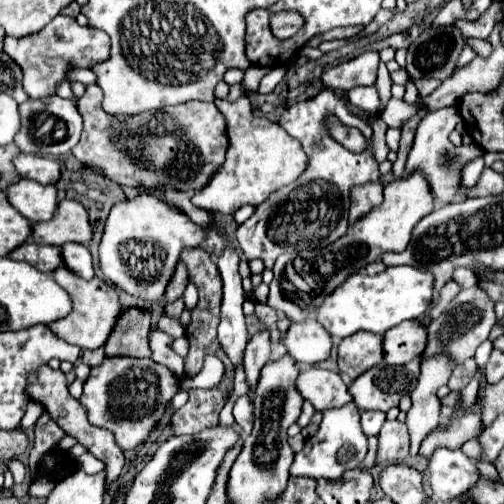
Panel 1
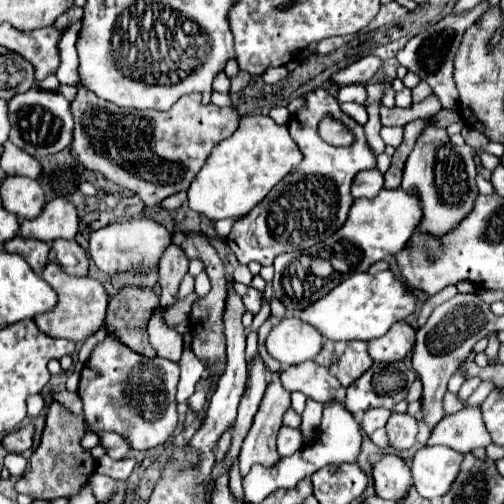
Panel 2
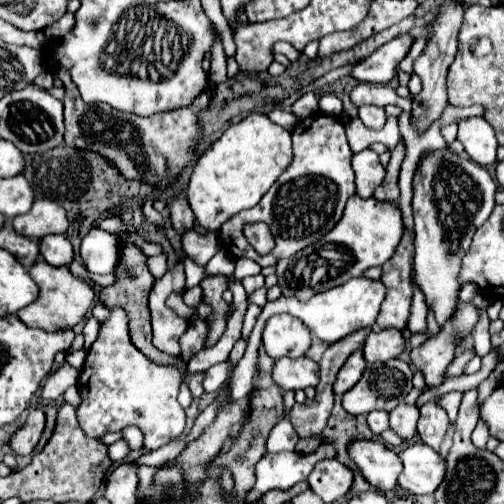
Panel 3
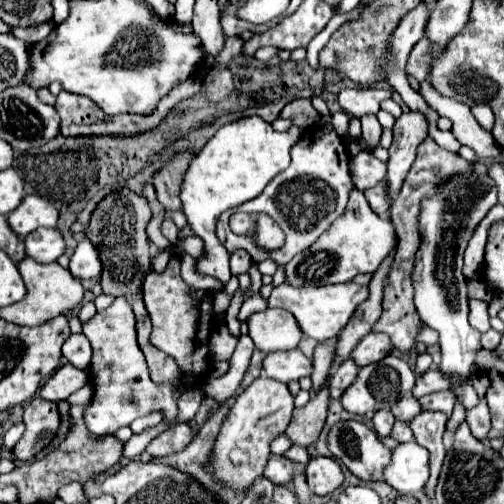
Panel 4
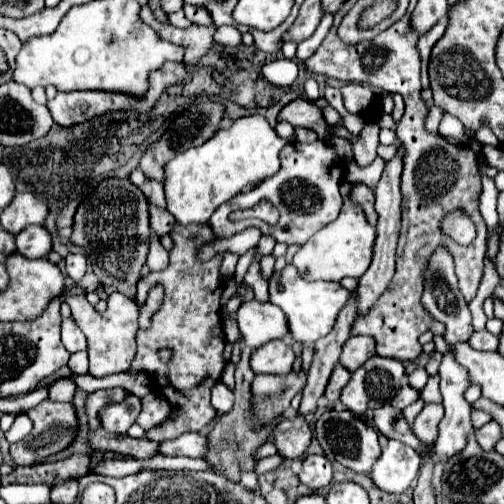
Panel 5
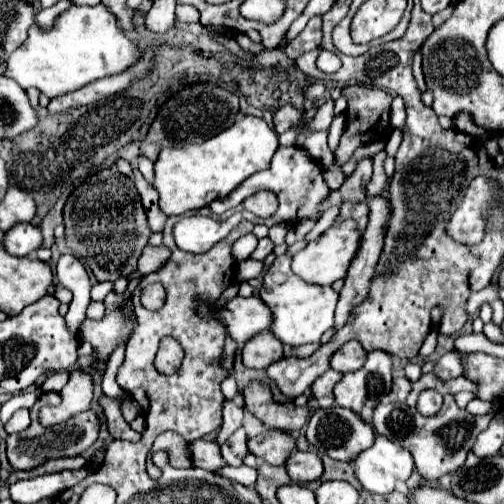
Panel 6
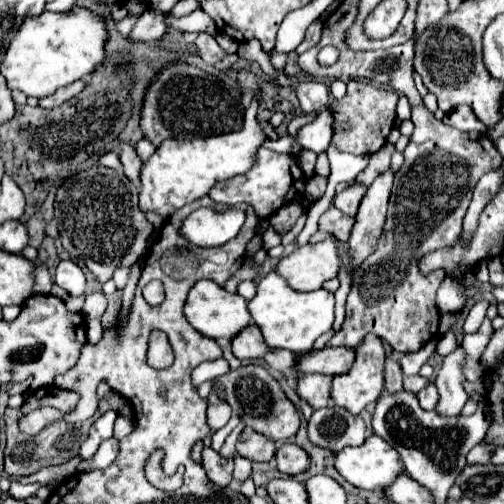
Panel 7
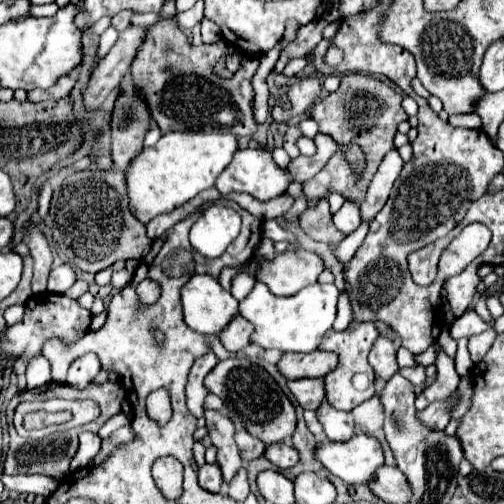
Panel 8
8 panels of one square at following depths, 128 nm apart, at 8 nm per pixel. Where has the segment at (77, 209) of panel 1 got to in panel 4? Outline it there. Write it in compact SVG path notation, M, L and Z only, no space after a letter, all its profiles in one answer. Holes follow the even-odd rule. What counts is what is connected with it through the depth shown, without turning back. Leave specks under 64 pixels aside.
M36 194L24 196L20 206L8 214L8 224L18 236L26 236L40 226L54 228L56 222L58 222L58 210L48 200Z

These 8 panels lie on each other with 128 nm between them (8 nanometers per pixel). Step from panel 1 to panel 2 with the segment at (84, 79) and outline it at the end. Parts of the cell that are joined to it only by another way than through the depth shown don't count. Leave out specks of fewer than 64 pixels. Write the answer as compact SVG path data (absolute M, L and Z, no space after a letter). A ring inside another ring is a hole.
M82 20L73 24L62 34L60 44L58 44L58 54L60 54L60 68L56 72L56 78L62 84L78 84L78 56L76 56L76 38L82 27Z

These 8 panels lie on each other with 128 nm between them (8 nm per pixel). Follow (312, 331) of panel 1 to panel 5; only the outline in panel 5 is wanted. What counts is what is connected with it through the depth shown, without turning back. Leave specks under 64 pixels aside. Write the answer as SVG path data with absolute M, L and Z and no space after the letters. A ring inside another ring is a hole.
M256 298L242 302L236 312L236 320L244 344L248 344L252 350L288 334L286 316L272 302L260 302Z

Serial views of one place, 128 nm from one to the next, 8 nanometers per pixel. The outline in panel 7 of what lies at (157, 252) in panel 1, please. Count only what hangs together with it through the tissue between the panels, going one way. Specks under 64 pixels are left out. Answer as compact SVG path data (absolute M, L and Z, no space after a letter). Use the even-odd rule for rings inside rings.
M60 260L54 274L54 282L72 296L84 294L84 284L86 284L84 272L70 260Z

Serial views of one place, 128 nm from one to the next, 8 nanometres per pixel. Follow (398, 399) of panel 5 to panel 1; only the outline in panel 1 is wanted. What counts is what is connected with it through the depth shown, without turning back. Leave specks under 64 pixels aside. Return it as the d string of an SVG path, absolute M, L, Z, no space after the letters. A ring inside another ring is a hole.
M398 420L384 422L384 428L378 434L378 460L376 462L402 462L408 458L410 440L406 424Z

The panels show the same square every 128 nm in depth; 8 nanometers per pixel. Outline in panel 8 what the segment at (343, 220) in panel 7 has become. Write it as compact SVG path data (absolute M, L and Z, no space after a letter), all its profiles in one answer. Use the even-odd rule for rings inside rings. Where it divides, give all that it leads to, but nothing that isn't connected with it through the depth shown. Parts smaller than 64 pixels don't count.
M320 200L316 206L306 208L300 216L300 228L314 240L328 246L338 246L344 240L344 234L338 232L332 224L332 214L328 210L328 200Z

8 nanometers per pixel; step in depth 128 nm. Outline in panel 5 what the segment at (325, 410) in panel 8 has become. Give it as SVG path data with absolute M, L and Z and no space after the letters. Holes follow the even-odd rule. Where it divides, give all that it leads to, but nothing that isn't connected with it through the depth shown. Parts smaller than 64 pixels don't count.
M326 410L316 420L314 432L316 432L316 440L322 446L324 454L328 458L340 462L342 466L354 470L354 472L368 474L370 468L372 468L372 464L380 456L380 444L378 444L378 432L376 432L376 428L368 426L362 418L358 418L350 410Z

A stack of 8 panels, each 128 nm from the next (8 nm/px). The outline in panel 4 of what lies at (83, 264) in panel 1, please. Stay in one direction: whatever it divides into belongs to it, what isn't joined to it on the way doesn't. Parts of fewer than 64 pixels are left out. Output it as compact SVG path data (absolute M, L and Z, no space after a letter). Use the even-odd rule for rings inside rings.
M38 228L24 238L26 256L34 258L36 262L54 262L58 256L64 254L64 240L56 228Z

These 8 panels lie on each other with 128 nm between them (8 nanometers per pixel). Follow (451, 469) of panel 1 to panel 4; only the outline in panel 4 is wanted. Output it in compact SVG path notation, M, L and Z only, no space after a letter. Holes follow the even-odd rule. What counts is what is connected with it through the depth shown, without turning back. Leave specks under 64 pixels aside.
M400 442L392 448L392 460L384 468L384 482L408 494L422 490L428 474L428 450L416 442Z

